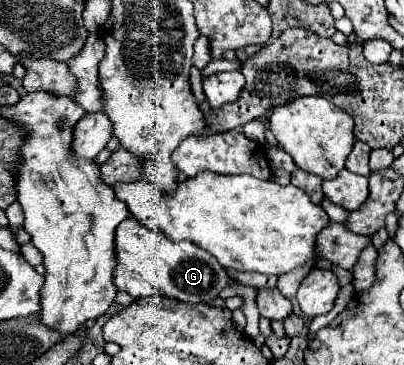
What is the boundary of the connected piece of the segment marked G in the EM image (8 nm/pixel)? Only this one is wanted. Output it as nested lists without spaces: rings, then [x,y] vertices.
[[[127,218],[115,230],[115,286],[133,298],[147,296],[167,296],[189,304],[209,304],[219,298],[221,290],[237,284],[225,270],[219,266],[217,258],[207,254],[203,248],[193,242],[171,242],[161,230],[143,226],[135,218]]]

